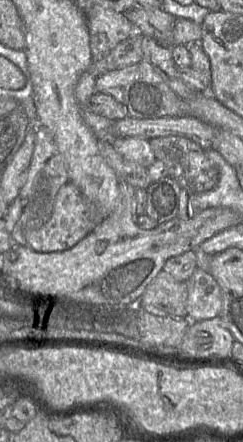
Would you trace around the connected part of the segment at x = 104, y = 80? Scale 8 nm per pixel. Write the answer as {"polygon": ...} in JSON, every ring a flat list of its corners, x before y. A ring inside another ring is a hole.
{"polygon":[[146,61,122,69,109,71,96,78,97,93,106,93,114,97,127,109,128,116,132,118,150,119,165,116,184,116,187,105,179,97,154,68]]}

